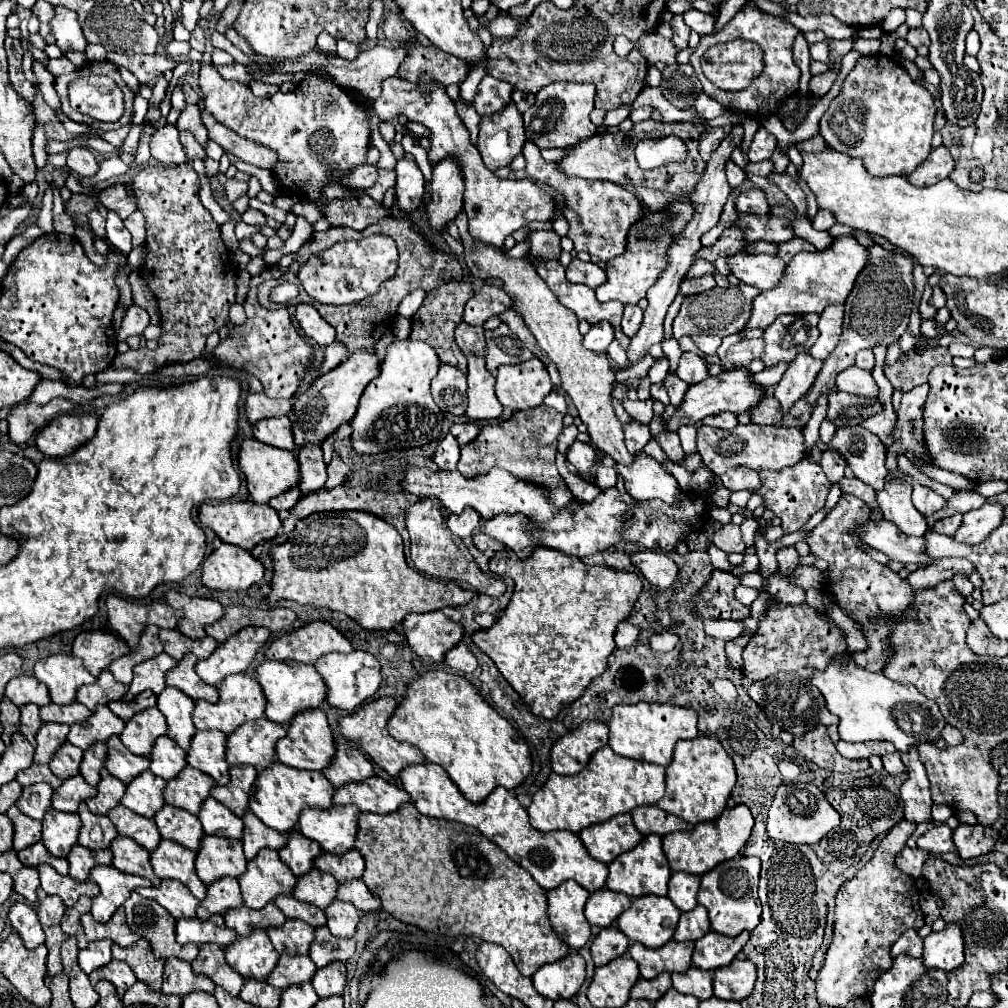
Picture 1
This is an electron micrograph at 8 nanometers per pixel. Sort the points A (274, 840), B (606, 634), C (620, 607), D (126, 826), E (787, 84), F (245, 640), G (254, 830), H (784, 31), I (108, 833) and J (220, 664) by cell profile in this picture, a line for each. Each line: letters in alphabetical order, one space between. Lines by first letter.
A G
B C
D
E H
F J
I

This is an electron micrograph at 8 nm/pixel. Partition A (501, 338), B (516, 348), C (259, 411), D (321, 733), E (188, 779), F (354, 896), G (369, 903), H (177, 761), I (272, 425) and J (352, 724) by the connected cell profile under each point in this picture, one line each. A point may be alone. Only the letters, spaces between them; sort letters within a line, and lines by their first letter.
A B
C
D
E
F G
H
I
J

